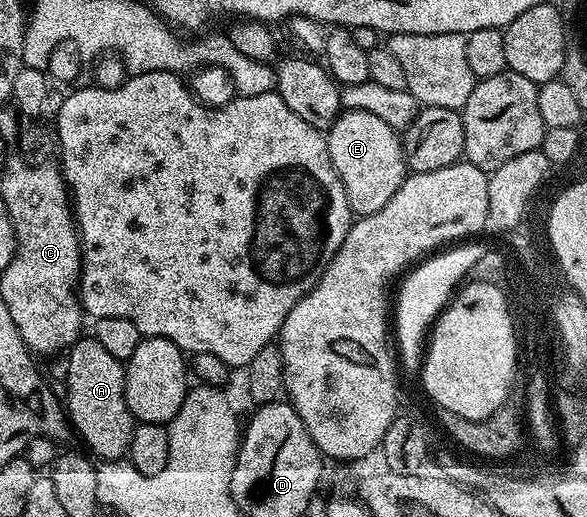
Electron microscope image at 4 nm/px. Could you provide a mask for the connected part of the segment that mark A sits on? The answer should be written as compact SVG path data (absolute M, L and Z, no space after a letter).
M82 336L79 337L78 341L70 347L68 353L65 355L66 358L66 398L64 394L64 409L70 419L70 424L73 433L79 434L80 437L86 441L85 449L89 451L95 459L98 460L122 460L127 457L128 451L130 449L130 441L132 440L132 432L134 431L136 425L136 419L130 414L130 409L126 403L126 367L122 361L116 356L112 356L112 352L107 352L104 347L96 341L93 336Z

